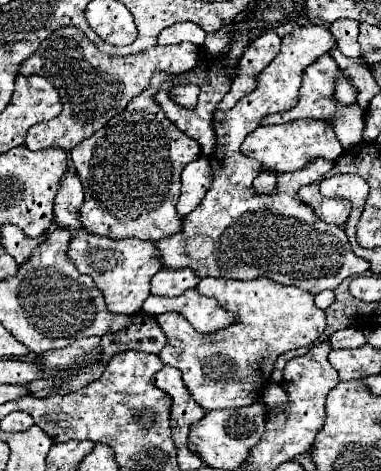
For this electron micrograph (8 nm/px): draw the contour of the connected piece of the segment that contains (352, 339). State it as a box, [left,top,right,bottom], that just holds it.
[327,327,365,349]

